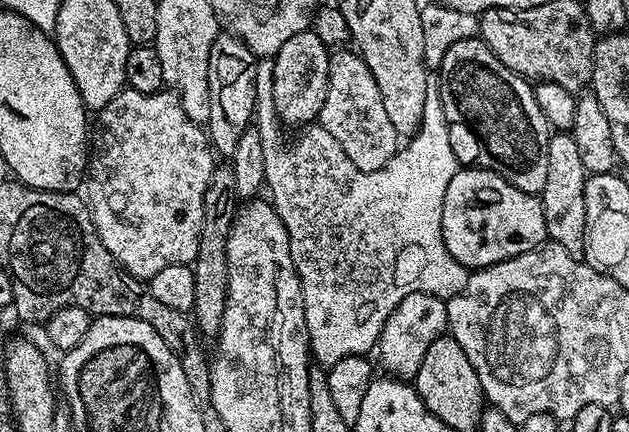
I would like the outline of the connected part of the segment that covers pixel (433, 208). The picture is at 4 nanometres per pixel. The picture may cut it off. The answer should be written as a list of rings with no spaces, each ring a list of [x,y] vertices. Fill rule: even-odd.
[[[267,57],[260,58],[255,65],[255,118],[253,125],[260,131],[261,141],[264,145],[264,177],[266,179],[266,190],[271,190],[269,199],[270,202],[275,204],[277,213],[289,233],[289,249],[291,250],[293,265],[301,285],[301,297],[303,298],[303,308],[305,309],[305,325],[307,326],[307,335],[311,339],[311,354],[318,366],[326,369],[337,365],[337,361],[341,361],[341,357],[367,355],[370,352],[370,347],[372,350],[378,344],[381,329],[385,325],[385,321],[389,321],[393,309],[397,309],[399,302],[405,297],[409,297],[409,293],[424,291],[446,301],[452,299],[457,293],[461,293],[461,289],[465,289],[469,274],[468,268],[463,267],[452,257],[443,240],[445,189],[449,189],[449,181],[453,181],[457,170],[457,162],[455,163],[455,147],[451,144],[452,128],[447,122],[445,109],[441,105],[438,74],[428,74],[425,81],[425,113],[418,133],[410,136],[405,145],[400,146],[399,150],[396,151],[392,159],[376,171],[357,169],[357,165],[353,165],[353,161],[349,161],[349,157],[345,157],[345,149],[341,149],[341,145],[337,145],[336,139],[321,126],[308,125],[296,134],[299,135],[296,139],[291,139],[288,143],[283,140],[284,128],[279,122],[279,114],[275,112],[275,102],[273,101],[273,62]]]

